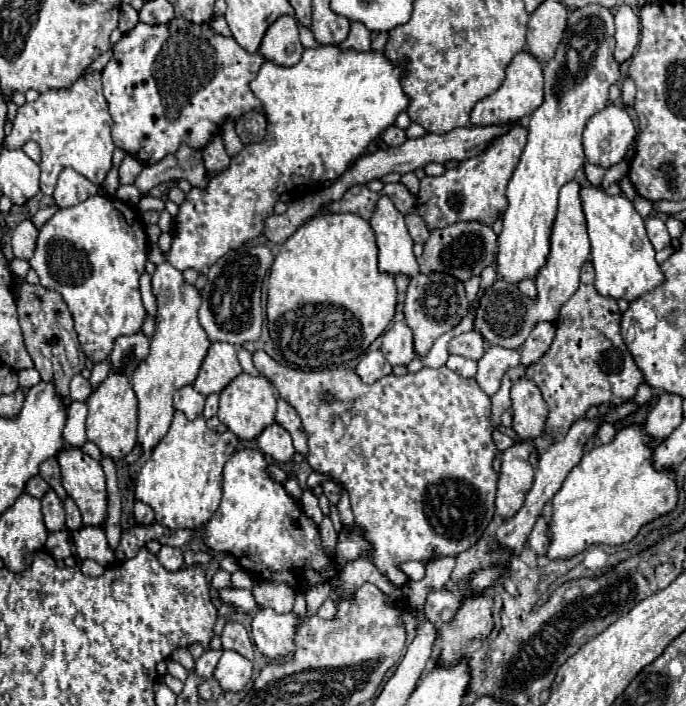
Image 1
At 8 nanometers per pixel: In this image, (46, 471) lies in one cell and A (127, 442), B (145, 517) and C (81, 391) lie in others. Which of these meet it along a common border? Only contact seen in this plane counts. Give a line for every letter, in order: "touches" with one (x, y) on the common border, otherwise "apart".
A: apart
B: apart
C: apart

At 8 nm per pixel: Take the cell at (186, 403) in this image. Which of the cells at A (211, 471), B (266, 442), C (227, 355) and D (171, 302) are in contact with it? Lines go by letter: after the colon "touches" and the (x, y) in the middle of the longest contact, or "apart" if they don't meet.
A: touches (186, 416)
B: apart
C: touches (198, 391)
D: touches (175, 393)

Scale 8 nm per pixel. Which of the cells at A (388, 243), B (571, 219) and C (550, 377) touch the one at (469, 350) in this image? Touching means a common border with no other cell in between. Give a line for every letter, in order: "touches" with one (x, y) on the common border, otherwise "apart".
A: apart
B: touches (481, 335)
C: apart

